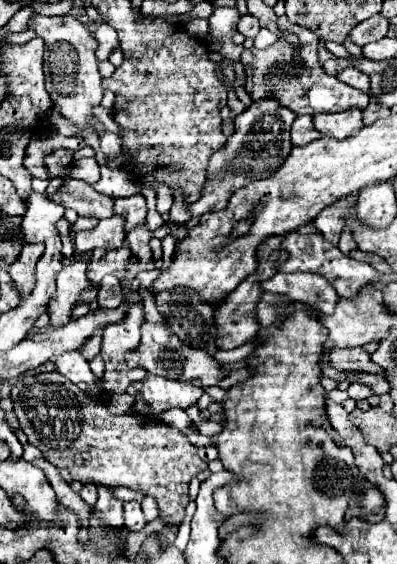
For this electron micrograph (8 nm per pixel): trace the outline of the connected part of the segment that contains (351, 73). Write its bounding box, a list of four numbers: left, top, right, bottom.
[337,68,369,92]

